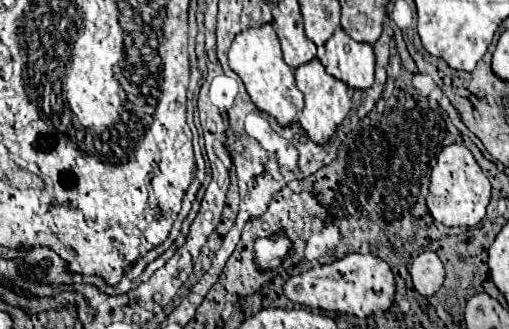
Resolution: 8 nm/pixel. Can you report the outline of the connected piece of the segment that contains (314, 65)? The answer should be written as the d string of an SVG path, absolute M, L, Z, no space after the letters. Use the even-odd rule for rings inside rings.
M314 58L310 64L304 64L294 74L296 74L296 86L304 94L304 100L306 100L304 110L300 112L298 124L304 128L304 132L308 134L308 138L314 144L326 144L326 142L330 142L336 128L342 124L342 120L350 112L350 90L346 88L346 84L342 84L340 80L334 80L330 74L326 74L326 70L322 68L318 58Z

